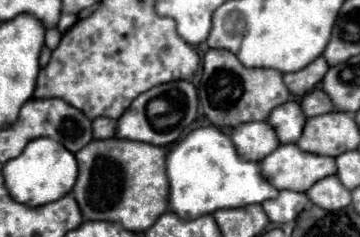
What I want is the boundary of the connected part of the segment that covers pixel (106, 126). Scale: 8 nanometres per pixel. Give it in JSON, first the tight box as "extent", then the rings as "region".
{"extent":[92,117,116,139],"region":[[[98,117],[92,121],[92,125],[94,125],[94,139],[108,139],[114,135],[116,129],[116,121],[108,117]]]}

